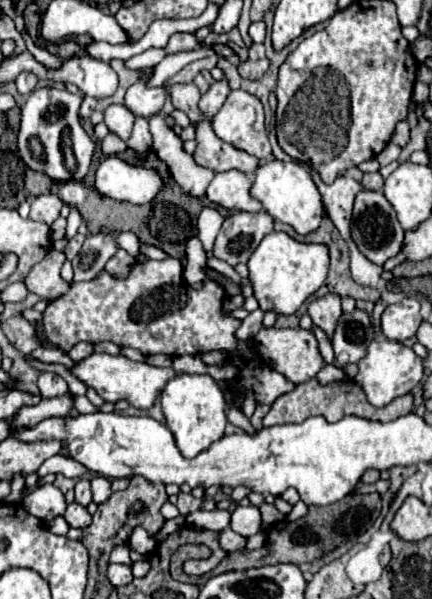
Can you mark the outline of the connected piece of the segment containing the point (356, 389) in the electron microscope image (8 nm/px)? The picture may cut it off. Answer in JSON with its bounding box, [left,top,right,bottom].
[264,378,414,426]

